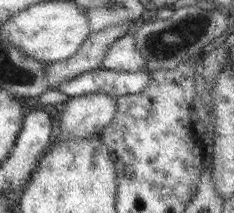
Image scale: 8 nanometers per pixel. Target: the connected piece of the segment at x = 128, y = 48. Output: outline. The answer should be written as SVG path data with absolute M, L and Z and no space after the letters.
M129 31L109 45L108 51L103 55L100 68L125 72L146 71L144 58L136 49L134 31Z

